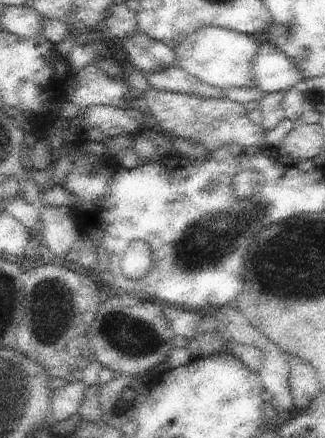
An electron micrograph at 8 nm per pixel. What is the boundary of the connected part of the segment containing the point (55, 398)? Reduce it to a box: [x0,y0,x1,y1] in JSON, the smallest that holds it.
[51,382,85,422]

